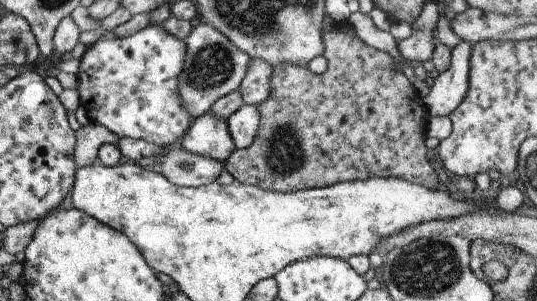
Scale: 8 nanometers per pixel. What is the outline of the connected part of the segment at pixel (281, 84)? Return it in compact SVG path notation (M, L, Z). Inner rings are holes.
M339 23L330 31L322 31L322 56L326 59L327 65L324 72L320 74L312 73L306 66L298 66L289 62L281 62L271 67L272 72L269 82L269 95L257 105L259 114L259 127L257 128L253 141L245 149L235 148L230 154L222 167L225 171L242 184L259 186L263 189L273 190L275 192L296 192L309 188L322 188L334 184L335 182L344 182L345 180L364 180L369 176L389 176L399 177L421 184L430 190L437 190L440 183L437 180L437 174L427 159L425 159L426 147L423 145L425 139L424 131L426 128L427 119L429 118L428 111L425 109L421 97L416 93L415 88L405 78L403 72L395 68L392 57L381 50L365 45L354 32L354 29L349 23Z

